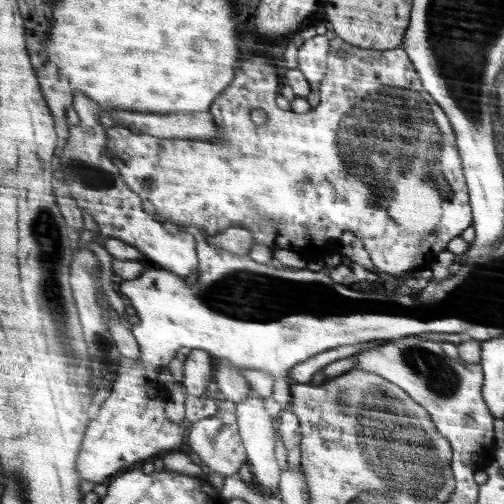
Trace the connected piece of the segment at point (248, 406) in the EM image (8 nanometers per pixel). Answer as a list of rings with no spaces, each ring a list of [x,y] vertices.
[[[250,385],[251,394],[248,394],[246,400],[239,404],[239,427],[240,436],[243,444],[246,446],[247,464],[253,474],[254,484],[260,488],[268,496],[276,496],[276,488],[278,488],[278,480],[280,480],[280,466],[278,460],[274,456],[274,436],[276,436],[276,428],[274,428],[273,418],[264,410],[264,399],[258,394],[252,385]]]

